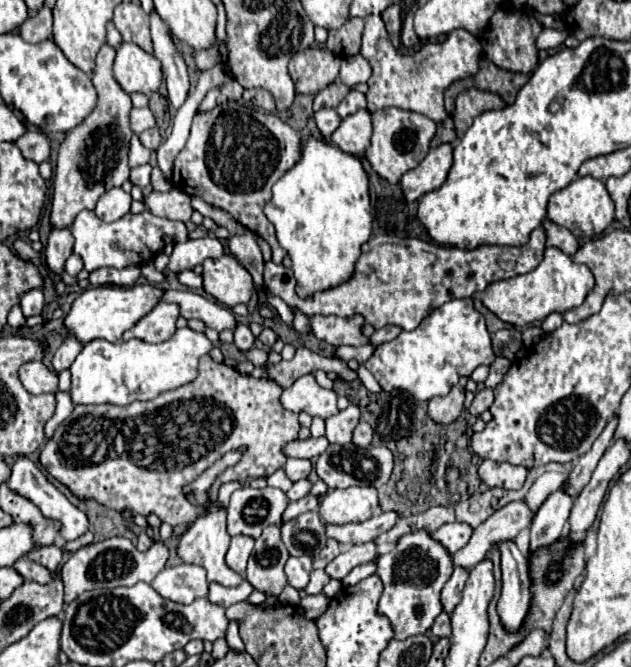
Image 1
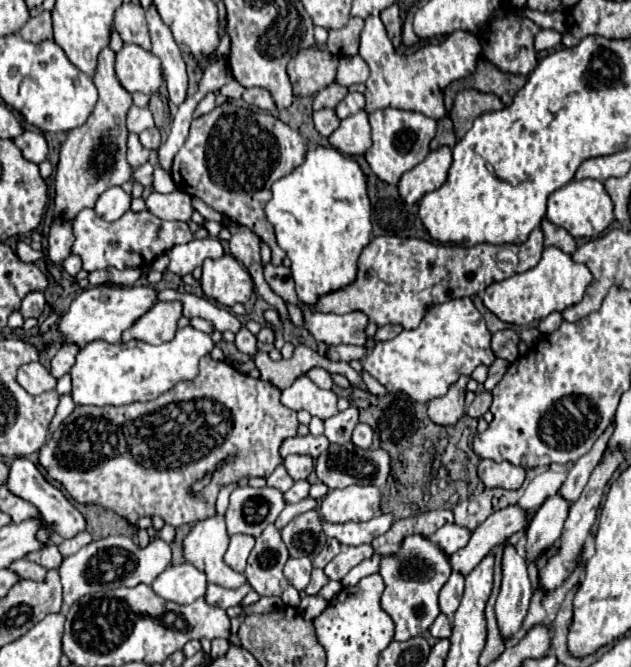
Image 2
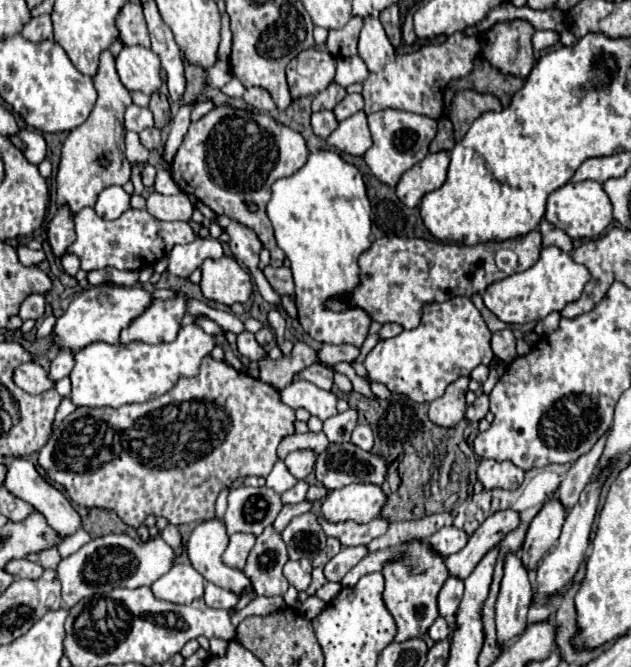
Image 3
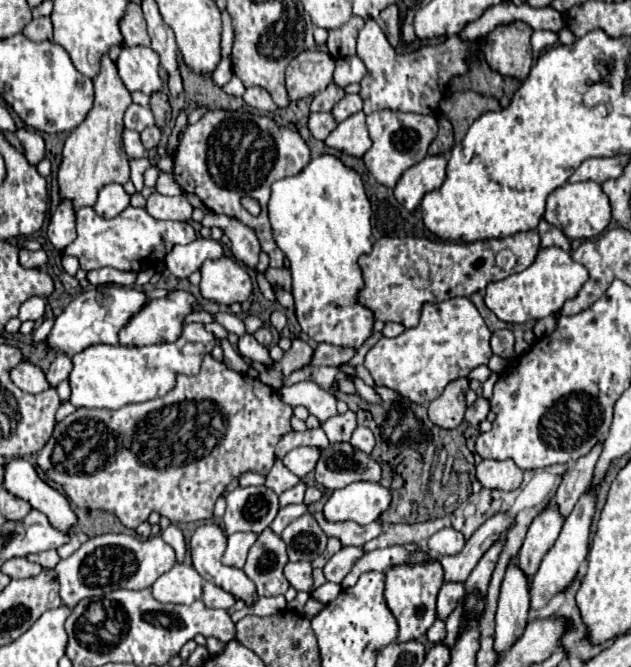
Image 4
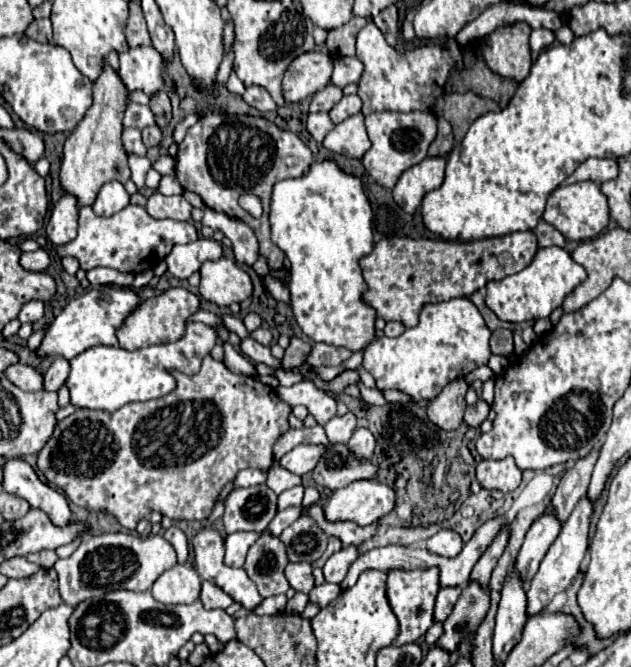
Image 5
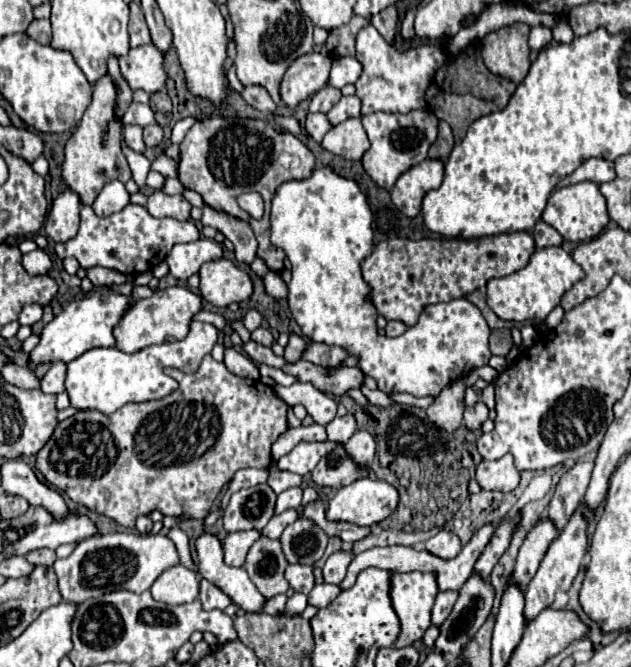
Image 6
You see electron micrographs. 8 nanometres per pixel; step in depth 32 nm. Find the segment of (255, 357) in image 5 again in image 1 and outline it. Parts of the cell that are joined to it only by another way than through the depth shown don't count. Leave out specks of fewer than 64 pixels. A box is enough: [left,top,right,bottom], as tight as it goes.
[234,322,254,350]

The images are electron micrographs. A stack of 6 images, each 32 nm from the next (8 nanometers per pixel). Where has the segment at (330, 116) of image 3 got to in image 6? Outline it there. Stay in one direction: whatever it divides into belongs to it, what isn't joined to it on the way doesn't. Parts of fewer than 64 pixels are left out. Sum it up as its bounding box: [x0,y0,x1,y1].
[306,114,332,142]

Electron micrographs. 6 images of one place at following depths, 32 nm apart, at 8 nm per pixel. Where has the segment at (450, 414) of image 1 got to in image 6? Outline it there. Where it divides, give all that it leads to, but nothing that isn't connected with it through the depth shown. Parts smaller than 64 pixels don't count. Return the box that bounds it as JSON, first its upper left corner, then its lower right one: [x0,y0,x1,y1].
[426,380,466,432]

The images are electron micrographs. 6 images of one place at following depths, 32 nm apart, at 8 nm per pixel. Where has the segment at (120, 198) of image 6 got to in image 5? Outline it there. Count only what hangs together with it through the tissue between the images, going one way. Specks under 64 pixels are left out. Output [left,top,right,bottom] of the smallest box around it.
[92,182,130,216]

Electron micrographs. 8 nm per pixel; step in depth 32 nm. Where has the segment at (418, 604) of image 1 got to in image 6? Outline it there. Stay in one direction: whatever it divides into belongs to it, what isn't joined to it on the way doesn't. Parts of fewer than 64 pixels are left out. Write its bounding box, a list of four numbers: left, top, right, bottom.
[390,572,436,648]

